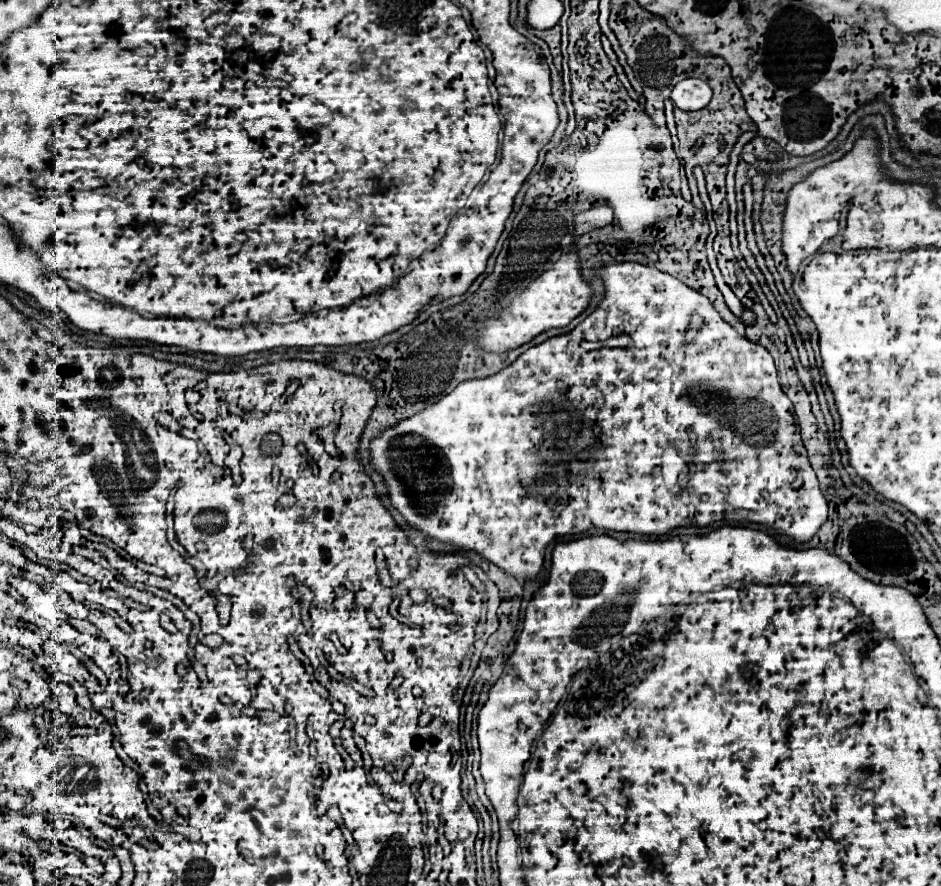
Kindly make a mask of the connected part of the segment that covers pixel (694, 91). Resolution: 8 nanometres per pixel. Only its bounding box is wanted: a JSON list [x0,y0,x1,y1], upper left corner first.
[670,78,712,110]

